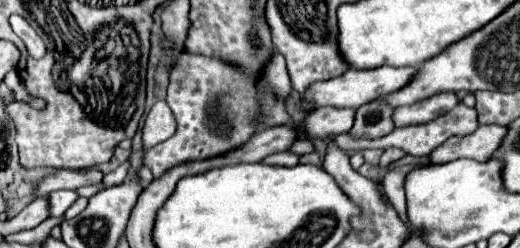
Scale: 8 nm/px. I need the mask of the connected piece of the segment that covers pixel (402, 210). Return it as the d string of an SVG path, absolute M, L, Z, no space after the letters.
M404 166L404 168L388 170L386 178L382 180L382 188L384 188L388 200L392 202L392 206L398 210L398 214L400 214L404 224L408 224L408 220L406 220L406 198L404 198L404 178L406 178L406 174L412 168L414 166Z

